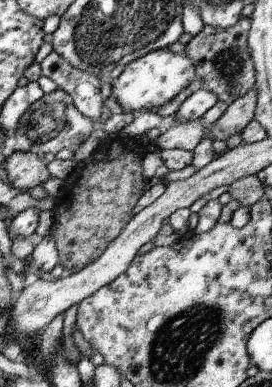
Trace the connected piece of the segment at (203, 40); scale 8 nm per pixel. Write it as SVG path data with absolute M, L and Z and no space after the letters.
M241 16L240 21L229 28L204 26L200 33L190 39L184 51L184 54L195 65L194 79L174 99L155 110L152 109L151 112L162 117L172 115L180 107L180 104L196 90L211 91L216 94L217 101L223 101L228 105L239 97L245 96L255 87L256 83L255 65L247 42L250 28L251 18L248 16Z

